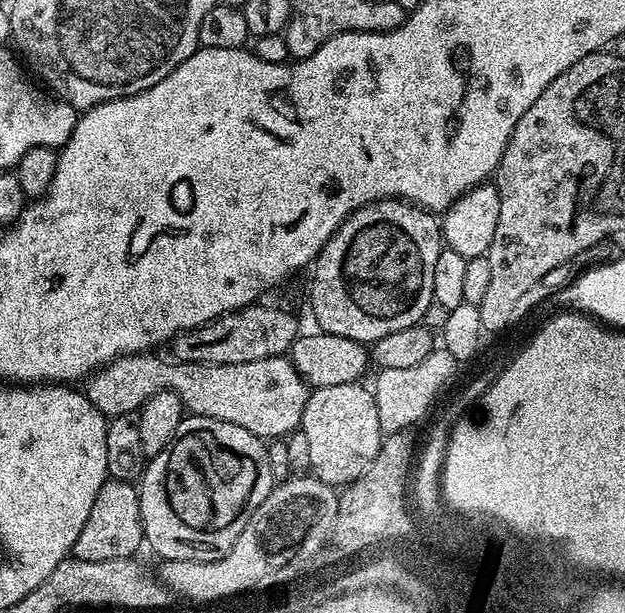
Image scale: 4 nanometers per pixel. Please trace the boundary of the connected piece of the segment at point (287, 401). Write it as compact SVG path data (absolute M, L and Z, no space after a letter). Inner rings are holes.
M135 352L132 356L119 356L116 360L110 360L97 368L86 380L88 401L105 418L129 416L139 413L154 394L169 391L178 394L178 398L191 415L234 422L234 426L242 426L242 430L250 430L250 434L259 436L265 442L287 437L299 429L310 389L287 355L258 358L258 362L238 362L237 364L185 364L183 362L167 364L166 361L152 355L156 354Z

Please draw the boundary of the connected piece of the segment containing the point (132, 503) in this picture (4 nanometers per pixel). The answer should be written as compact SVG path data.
M107 479L98 490L98 498L94 498L94 507L86 518L86 526L82 526L82 534L78 534L78 542L74 542L71 555L82 562L110 562L126 560L137 555L140 544L145 543L142 514L140 513L140 493L135 483L127 484L121 480Z

